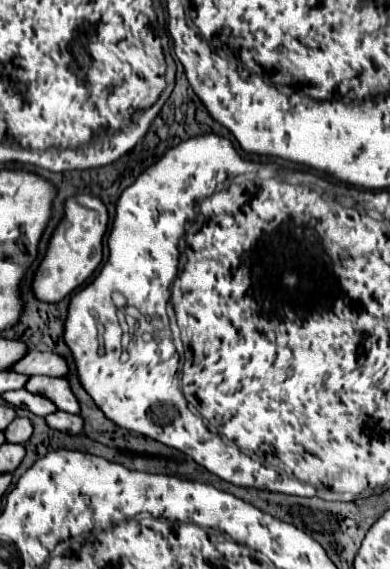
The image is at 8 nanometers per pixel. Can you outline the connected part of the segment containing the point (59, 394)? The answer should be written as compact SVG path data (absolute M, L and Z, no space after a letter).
M30 376L24 388L28 392L32 392L32 394L40 394L40 396L52 400L58 410L64 410L64 412L70 412L70 414L78 414L80 412L78 400L70 392L70 386L68 386L66 378Z

